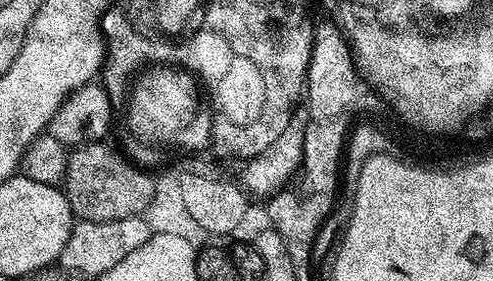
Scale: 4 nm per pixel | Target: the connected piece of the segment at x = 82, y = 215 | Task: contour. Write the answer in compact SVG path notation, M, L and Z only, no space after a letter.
M102 141L76 146L66 155L66 170L62 189L71 205L72 215L84 222L125 220L142 215L153 200L156 179L140 168L130 157L122 158L111 146Z

